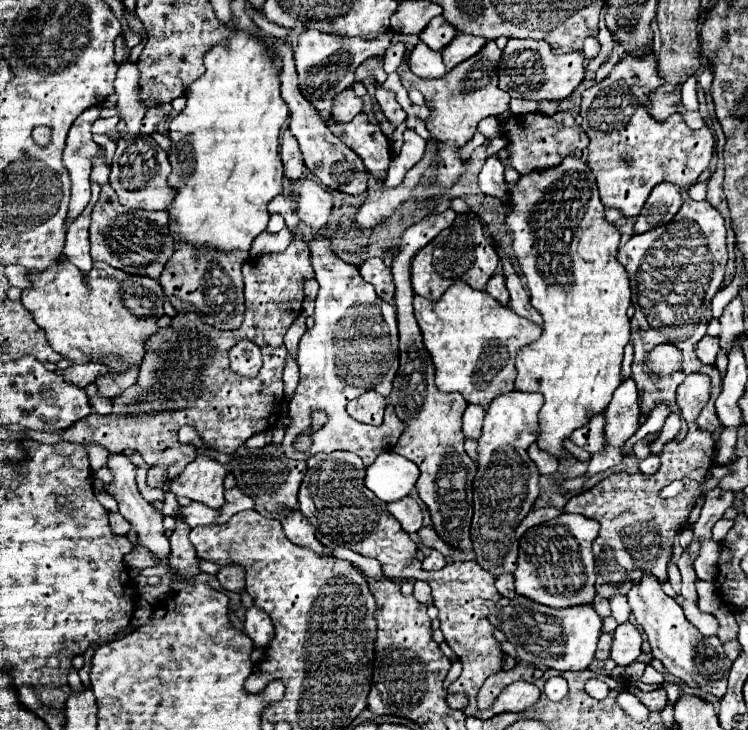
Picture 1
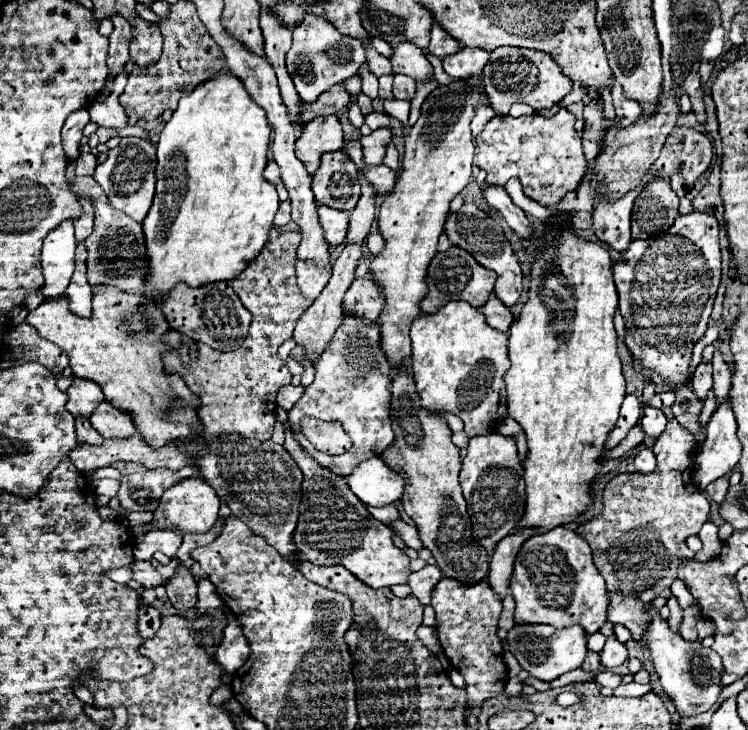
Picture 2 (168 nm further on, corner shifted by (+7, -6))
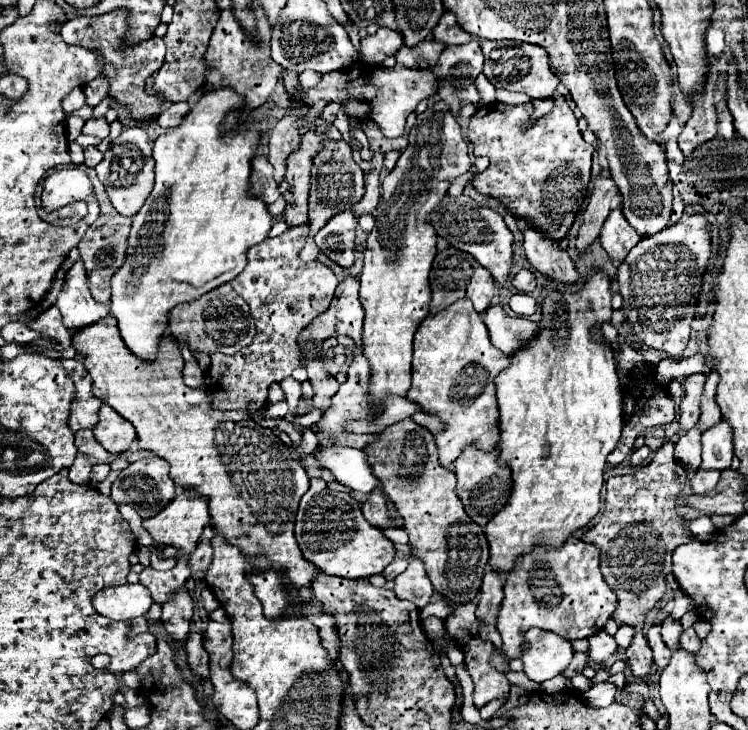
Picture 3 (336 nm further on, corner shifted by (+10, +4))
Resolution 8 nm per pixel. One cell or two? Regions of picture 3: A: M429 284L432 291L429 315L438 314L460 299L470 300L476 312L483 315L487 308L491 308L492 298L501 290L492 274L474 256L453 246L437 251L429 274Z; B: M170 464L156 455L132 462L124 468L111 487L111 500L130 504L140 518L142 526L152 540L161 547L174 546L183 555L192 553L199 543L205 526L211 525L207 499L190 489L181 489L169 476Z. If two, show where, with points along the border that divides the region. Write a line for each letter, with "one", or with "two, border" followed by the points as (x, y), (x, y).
A: one
B: two, border (178, 488), (174, 497), (160, 511), (143, 519)

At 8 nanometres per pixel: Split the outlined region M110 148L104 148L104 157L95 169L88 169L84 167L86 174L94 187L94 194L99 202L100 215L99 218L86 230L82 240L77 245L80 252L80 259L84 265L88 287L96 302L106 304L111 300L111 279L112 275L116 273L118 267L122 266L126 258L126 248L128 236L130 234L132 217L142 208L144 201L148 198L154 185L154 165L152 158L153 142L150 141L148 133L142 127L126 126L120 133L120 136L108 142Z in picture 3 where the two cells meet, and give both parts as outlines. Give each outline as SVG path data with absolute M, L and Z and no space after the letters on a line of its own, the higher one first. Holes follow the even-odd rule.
M126 126L120 136L108 142L110 148L104 148L104 157L95 167L98 180L104 184L106 195L113 208L122 216L132 219L142 208L154 185L154 165L152 158L153 142L142 127Z
M84 167L86 174L94 187L94 194L99 202L99 218L86 230L82 240L77 245L80 259L84 265L88 287L96 302L106 304L111 300L111 279L118 267L122 266L126 258L128 236L130 234L132 219L119 214L106 195L104 184L97 178L95 169Z

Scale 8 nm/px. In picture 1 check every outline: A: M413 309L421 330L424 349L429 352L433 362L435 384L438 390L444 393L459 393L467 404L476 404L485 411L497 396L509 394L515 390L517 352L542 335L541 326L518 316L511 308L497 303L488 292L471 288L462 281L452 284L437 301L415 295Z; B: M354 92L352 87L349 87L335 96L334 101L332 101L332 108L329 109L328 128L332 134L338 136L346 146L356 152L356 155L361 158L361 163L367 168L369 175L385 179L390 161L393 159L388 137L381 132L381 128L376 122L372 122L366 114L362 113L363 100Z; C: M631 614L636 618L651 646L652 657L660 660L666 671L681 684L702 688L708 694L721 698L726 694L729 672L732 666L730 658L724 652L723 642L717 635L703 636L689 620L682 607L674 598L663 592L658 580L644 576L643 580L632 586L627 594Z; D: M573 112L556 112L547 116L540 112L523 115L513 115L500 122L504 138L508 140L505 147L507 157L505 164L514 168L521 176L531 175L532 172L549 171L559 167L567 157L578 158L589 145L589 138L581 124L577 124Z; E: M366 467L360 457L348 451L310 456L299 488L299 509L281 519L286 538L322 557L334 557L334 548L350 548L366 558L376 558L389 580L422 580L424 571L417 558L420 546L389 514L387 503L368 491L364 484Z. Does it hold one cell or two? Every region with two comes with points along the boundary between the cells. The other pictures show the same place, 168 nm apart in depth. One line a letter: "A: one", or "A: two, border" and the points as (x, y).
A: one
B: two, border (361, 113), (358, 113), (346, 122), (334, 122), (329, 119)
C: one
D: one
E: two, border (299, 508), (304, 518), (313, 527), (315, 537), (331, 549)

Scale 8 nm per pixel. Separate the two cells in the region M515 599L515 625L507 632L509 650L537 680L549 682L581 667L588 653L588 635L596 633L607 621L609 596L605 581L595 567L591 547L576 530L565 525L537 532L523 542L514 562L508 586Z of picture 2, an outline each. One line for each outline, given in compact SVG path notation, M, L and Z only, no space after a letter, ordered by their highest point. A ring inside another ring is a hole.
M565 525L537 532L523 542L508 589L515 599L516 623L546 624L557 629L581 625L586 635L591 635L607 621L608 591L593 562L591 547Z
M515 623L507 632L509 650L521 665L537 680L549 682L563 674L581 667L588 653L588 635L581 625L573 625L565 629L538 623Z

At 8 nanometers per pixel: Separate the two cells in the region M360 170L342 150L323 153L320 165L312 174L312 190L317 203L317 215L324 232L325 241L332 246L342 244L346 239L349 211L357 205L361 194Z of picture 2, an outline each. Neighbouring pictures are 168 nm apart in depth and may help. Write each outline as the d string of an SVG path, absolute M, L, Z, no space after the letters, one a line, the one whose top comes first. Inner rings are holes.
M344 151L323 153L319 167L311 176L316 203L350 211L357 205L361 194L360 173Z
M317 203L316 209L325 241L331 247L342 244L347 235L349 211L333 209L319 203Z

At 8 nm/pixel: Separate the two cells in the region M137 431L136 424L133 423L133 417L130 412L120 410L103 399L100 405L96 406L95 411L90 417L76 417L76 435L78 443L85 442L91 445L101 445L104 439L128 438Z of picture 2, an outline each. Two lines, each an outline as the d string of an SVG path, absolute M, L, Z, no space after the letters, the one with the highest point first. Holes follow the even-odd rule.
M106 399L96 406L89 420L94 430L101 433L104 439L128 438L137 431L130 412L116 408Z
M76 417L76 435L78 443L85 442L91 445L101 445L104 440L102 434L92 427L89 417Z

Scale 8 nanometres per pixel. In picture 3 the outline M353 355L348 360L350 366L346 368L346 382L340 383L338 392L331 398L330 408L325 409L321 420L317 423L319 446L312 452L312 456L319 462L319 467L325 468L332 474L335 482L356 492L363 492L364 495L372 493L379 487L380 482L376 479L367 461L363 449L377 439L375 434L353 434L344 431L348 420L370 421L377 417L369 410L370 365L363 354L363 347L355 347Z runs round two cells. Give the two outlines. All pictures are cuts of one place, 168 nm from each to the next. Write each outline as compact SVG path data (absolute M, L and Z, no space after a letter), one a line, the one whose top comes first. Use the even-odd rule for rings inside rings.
M356 346L353 351L353 355L347 362L350 362L350 366L348 368L345 366L347 380L340 383L338 392L331 398L330 408L325 409L322 419L317 423L319 447L338 445L364 449L377 439L375 434L353 434L344 431L344 426L348 420L370 421L377 417L377 414L373 414L369 410L369 393L367 391L370 383L369 362L363 354L363 347Z
M330 445L319 447L311 453L319 462L319 467L325 468L332 474L335 482L364 495L372 493L379 487L367 461L363 449Z

